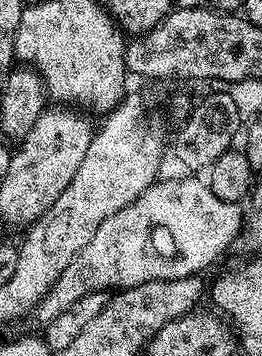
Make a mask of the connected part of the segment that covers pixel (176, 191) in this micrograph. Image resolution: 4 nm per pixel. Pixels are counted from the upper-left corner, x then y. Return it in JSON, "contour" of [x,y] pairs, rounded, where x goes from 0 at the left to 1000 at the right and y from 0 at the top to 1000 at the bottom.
{"contour":[[[714,500],[729,506],[622,506],[595,503],[508,570],[477,579],[477,590],[447,590],[385,635],[370,635],[370,657],[340,669],[332,688],[302,705],[294,725],[248,747],[233,781],[202,792],[187,826],[134,868],[130,896],[153,899],[153,913],[172,916],[218,882],[237,882],[279,860],[279,848],[309,848],[324,826],[359,820],[408,820],[412,815],[466,815],[519,809],[569,792],[607,787],[672,787],[760,775],[832,725],[855,705],[878,699],[885,680],[912,666],[927,632],[927,584],[889,567],[844,567],[828,545],[794,522],[786,503]]]}

